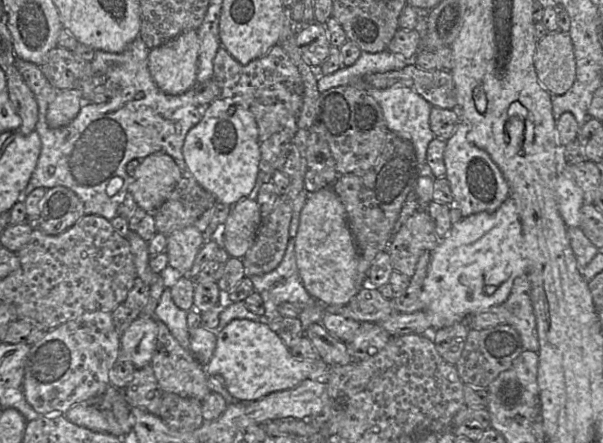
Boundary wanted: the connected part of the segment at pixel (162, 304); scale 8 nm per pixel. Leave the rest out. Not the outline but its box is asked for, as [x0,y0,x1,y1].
[154,287,190,349]

